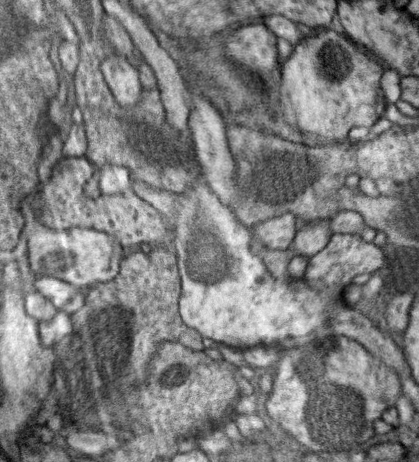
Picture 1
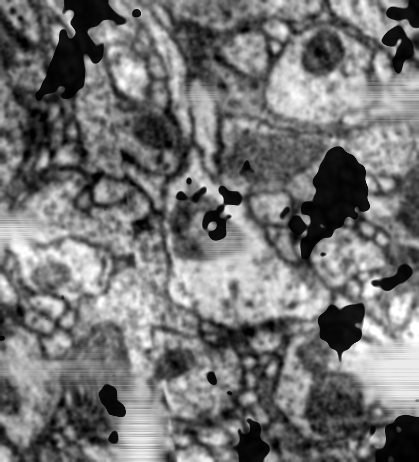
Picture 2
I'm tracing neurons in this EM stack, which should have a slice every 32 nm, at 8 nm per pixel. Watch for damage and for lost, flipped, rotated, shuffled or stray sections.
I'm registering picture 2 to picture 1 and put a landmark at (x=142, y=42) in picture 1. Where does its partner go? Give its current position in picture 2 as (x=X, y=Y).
(x=151, y=31)

